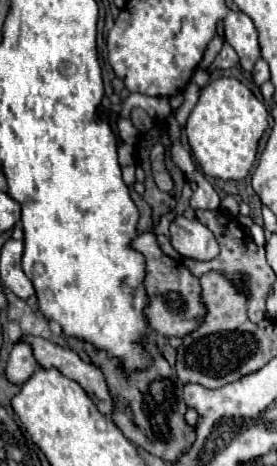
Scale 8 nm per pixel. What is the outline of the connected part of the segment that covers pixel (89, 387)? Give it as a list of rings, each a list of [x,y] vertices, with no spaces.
[[[23,336],[23,340],[31,344],[33,354],[43,368],[51,368],[51,366],[59,368],[67,378],[79,382],[81,388],[95,402],[95,406],[101,410],[101,414],[111,416],[115,412],[115,402],[111,398],[103,370],[99,366],[83,362],[77,352],[69,348],[61,348],[49,340],[35,336]]]

